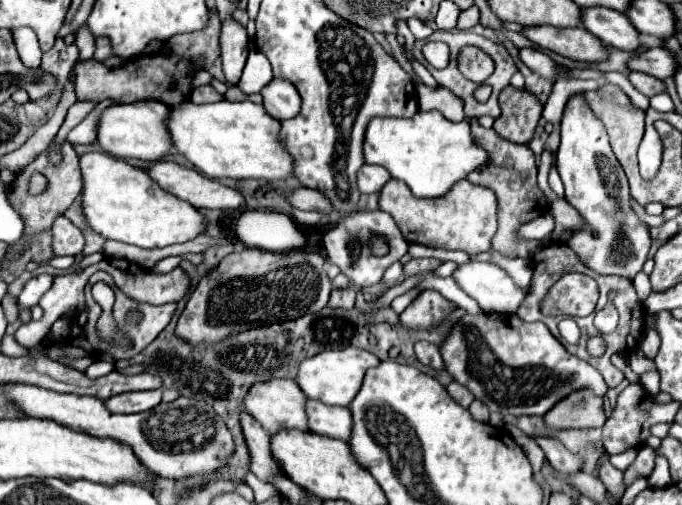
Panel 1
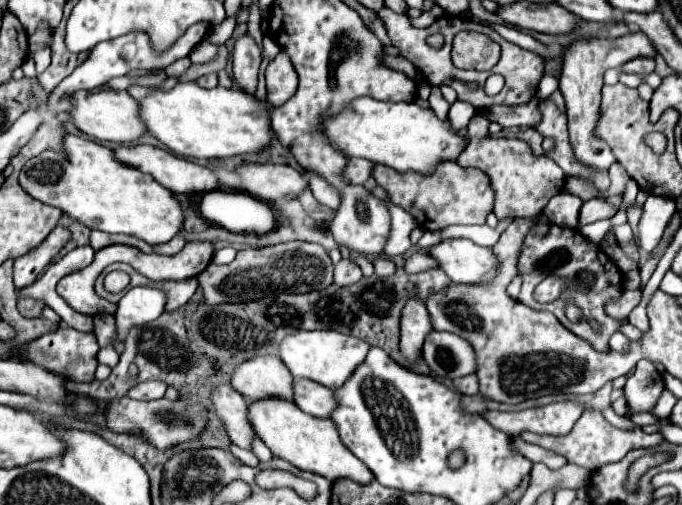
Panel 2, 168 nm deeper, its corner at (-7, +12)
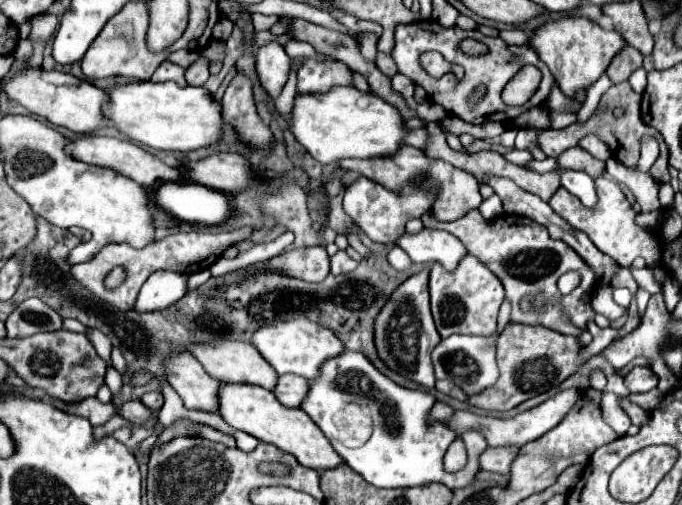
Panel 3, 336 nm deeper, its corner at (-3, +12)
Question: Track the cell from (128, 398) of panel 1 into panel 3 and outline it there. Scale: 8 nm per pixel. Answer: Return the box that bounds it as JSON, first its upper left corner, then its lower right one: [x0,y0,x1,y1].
[141,392,163,410]

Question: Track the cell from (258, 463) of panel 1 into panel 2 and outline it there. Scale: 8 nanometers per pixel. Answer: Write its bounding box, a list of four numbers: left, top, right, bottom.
[213,386,257,450]

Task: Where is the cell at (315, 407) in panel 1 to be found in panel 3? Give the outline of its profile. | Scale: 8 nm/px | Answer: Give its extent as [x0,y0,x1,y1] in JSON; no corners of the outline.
[273,374,307,408]

